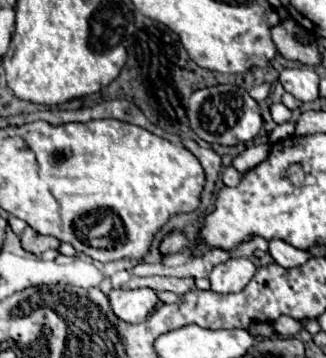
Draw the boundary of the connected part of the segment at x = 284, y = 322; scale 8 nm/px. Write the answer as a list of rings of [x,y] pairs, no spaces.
[[[280,315],[280,317],[278,317],[278,319],[274,319],[270,325],[272,325],[272,327],[274,327],[274,331],[276,331],[276,333],[280,333],[282,337],[294,337],[294,335],[302,329],[302,325],[300,325],[296,319],[286,317],[286,315]]]

